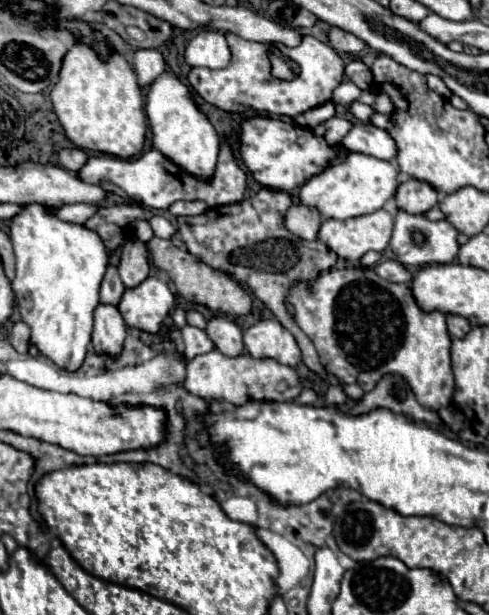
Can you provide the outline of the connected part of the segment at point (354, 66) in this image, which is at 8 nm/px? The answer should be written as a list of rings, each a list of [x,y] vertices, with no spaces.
[[[354,59],[346,65],[344,69],[344,75],[356,83],[360,89],[370,89],[372,87],[372,71],[360,61],[360,59]]]

